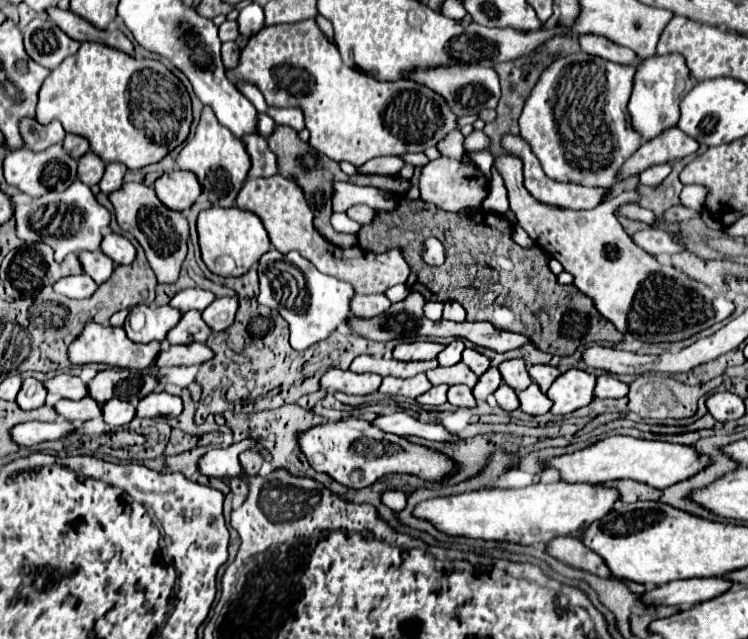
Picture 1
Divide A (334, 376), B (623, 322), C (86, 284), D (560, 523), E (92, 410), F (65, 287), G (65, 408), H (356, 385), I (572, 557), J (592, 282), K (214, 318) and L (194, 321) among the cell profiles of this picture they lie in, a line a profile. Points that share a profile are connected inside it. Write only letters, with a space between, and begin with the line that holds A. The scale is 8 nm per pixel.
A H
B J
C F
D
E G
I
K
L

